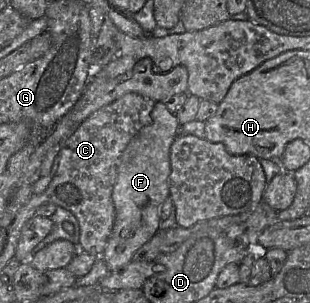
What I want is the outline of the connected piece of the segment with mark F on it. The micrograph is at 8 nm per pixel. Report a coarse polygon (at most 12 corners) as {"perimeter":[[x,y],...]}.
{"perimeter":[[155,103],[118,160],[115,221],[99,257],[127,265],[159,231],[180,127]]}

